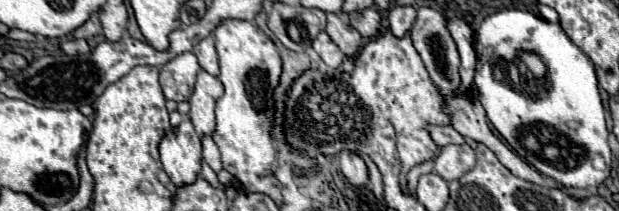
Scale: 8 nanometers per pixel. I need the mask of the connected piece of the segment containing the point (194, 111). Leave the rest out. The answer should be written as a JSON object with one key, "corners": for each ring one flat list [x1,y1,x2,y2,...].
{"corners":[[200,70,196,88,188,100,190,102,190,120,192,120,198,136,214,134,214,128,216,128,214,106,222,94,224,94,222,82,216,76]]}

